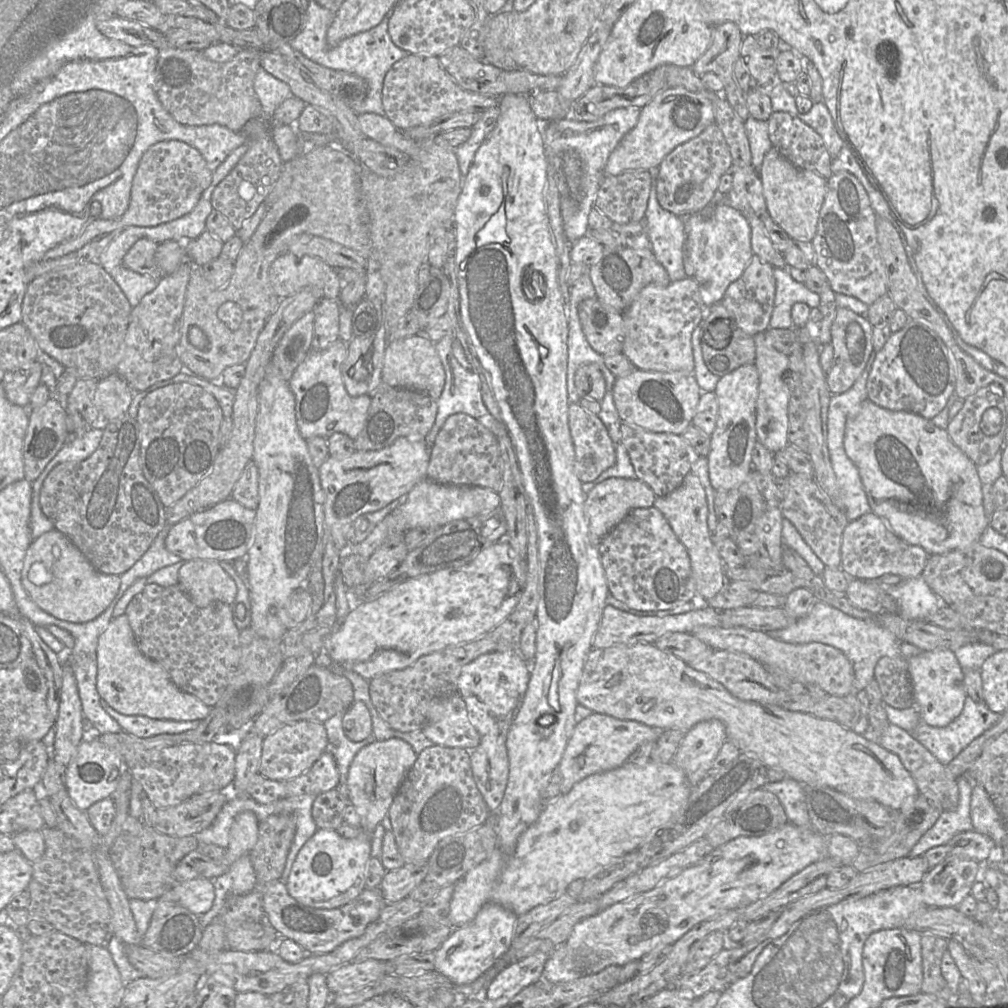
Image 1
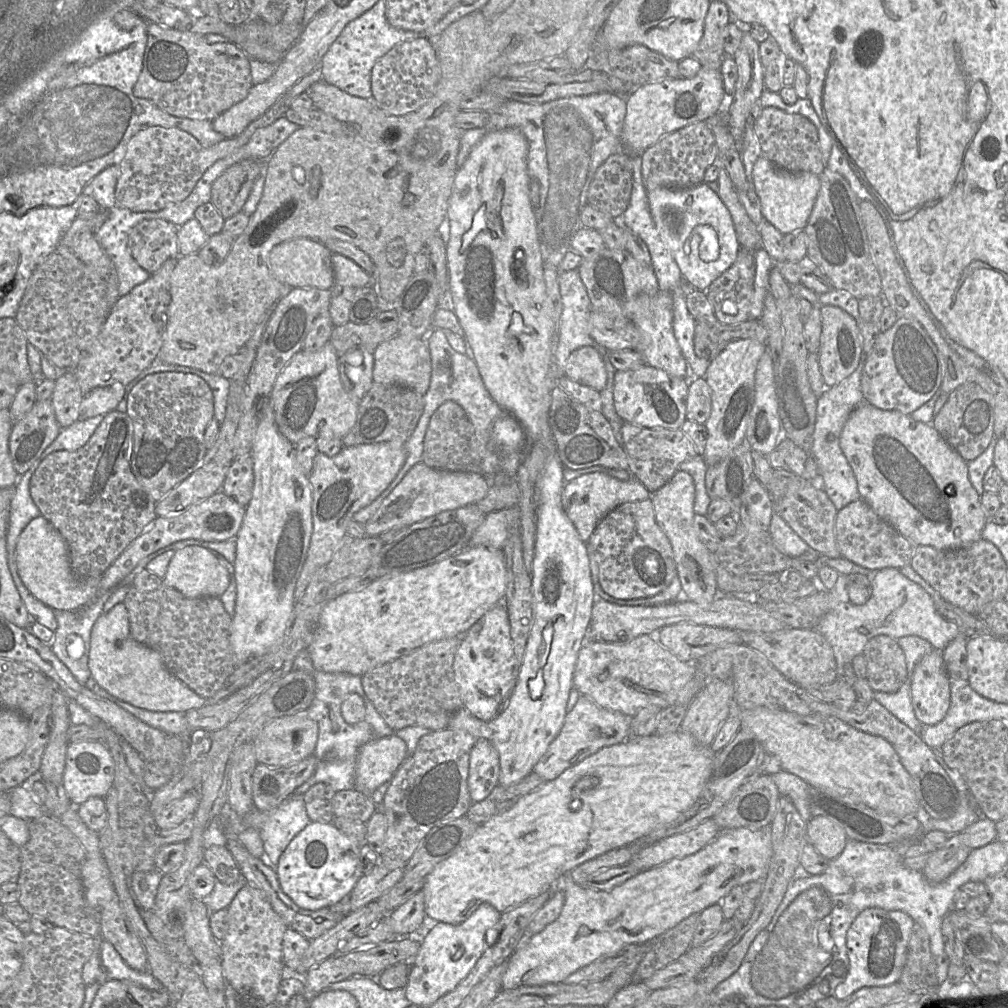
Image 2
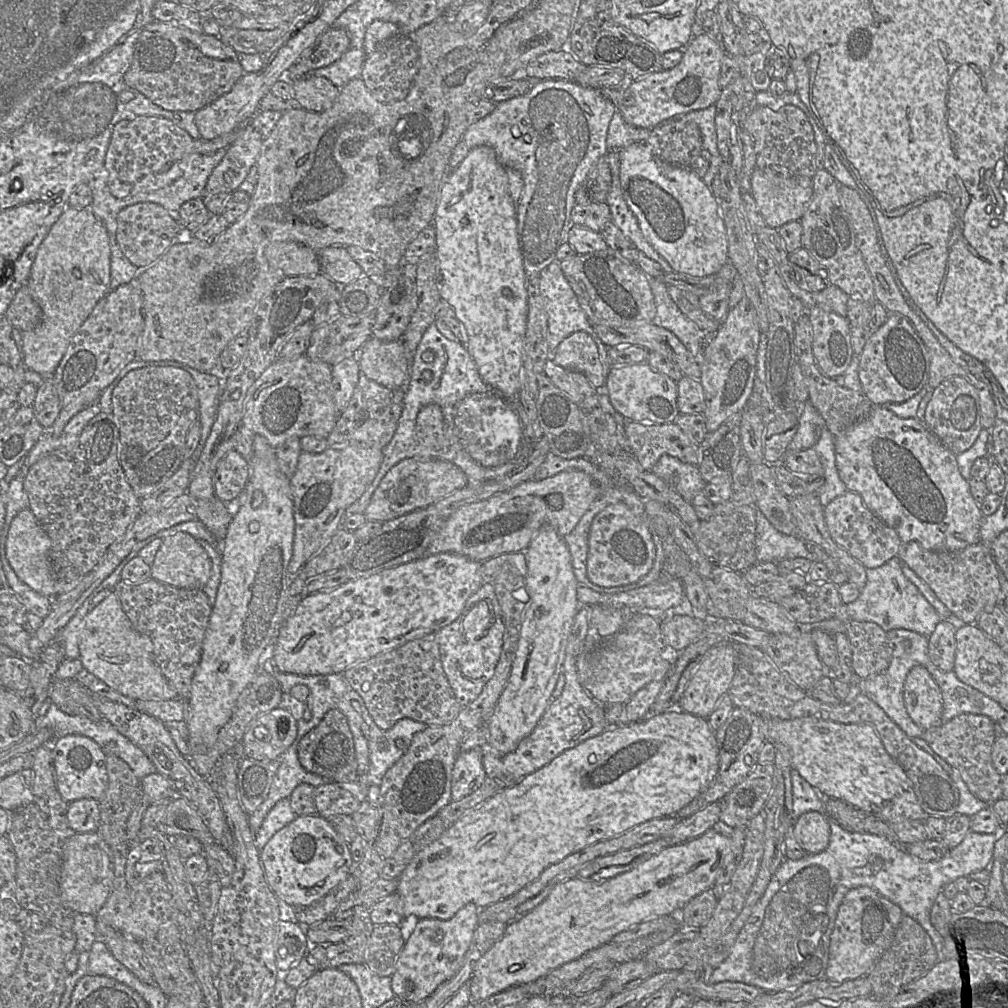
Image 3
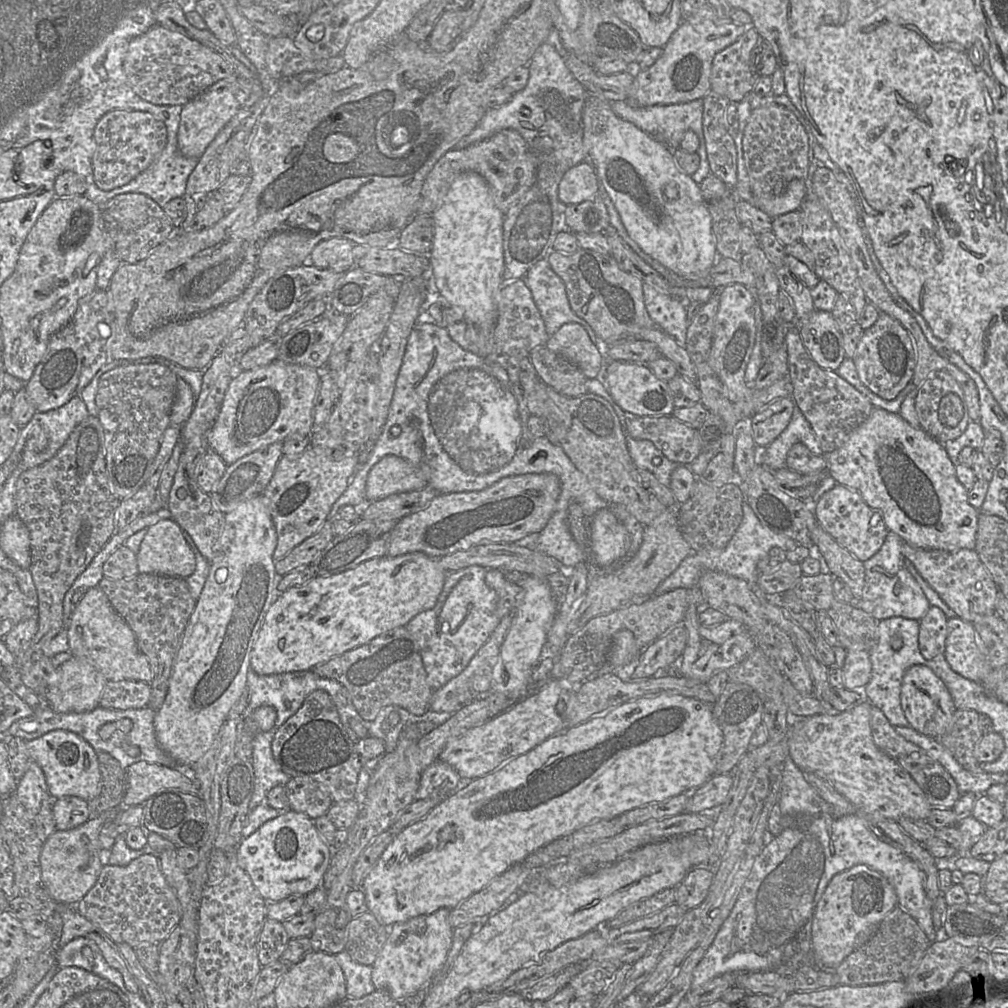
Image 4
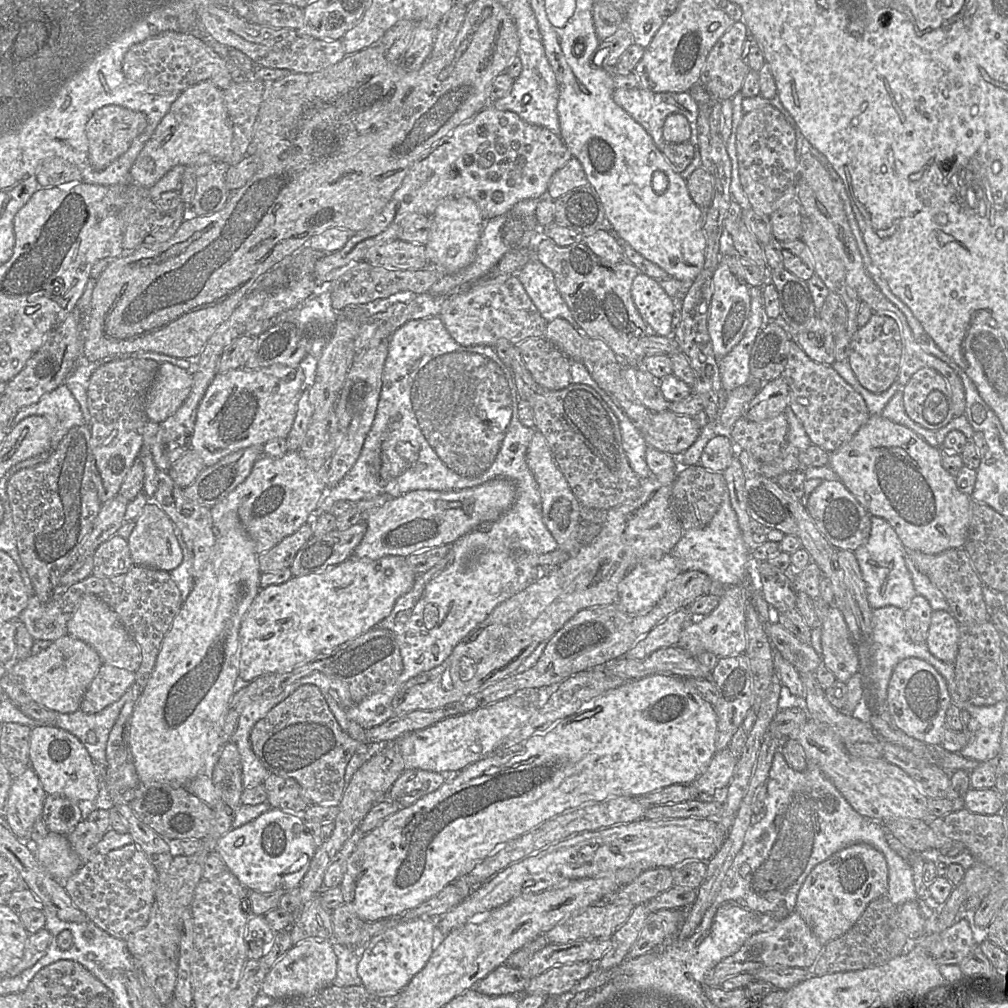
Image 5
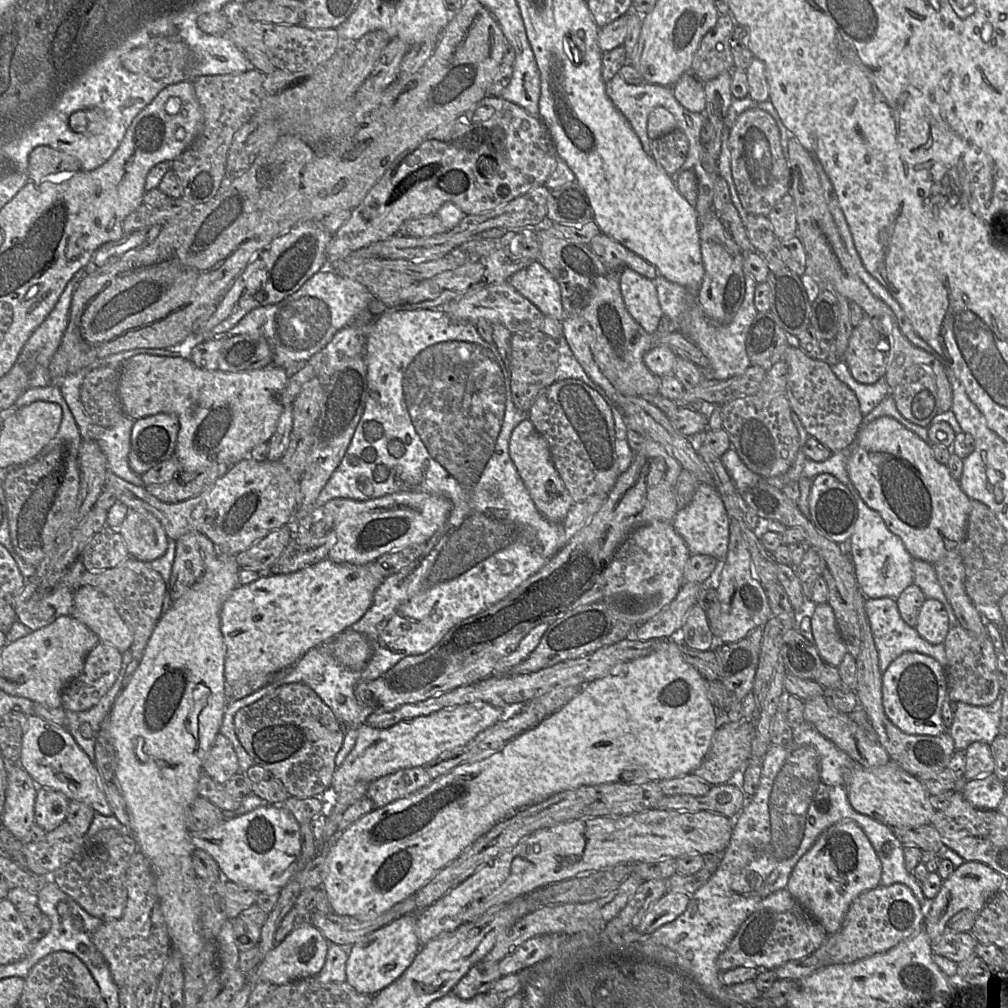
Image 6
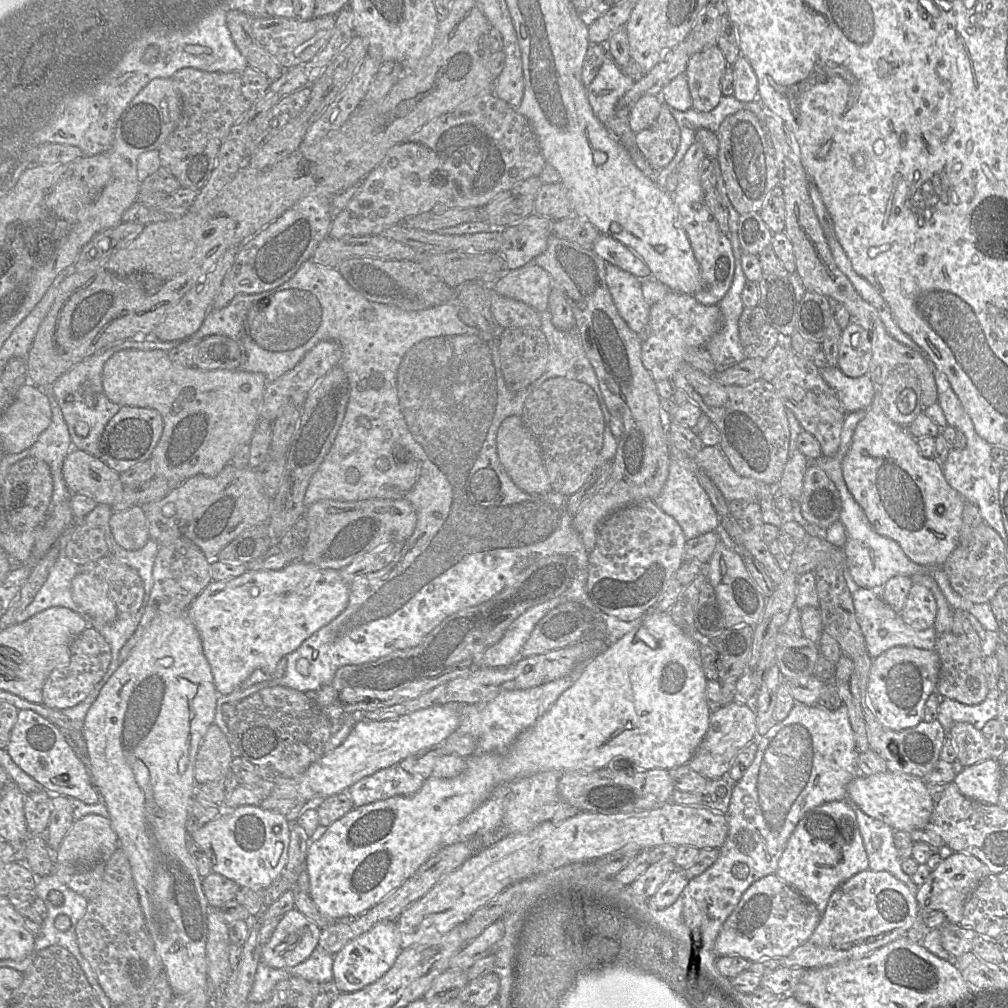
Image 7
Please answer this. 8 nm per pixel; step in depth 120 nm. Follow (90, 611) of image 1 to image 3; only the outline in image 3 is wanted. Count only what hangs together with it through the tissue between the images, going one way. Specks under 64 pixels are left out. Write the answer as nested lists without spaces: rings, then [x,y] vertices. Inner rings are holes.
[[[30,509],[20,511],[12,520],[5,543],[5,555],[12,569],[26,585],[48,597],[55,597],[55,587],[50,570],[51,541]]]

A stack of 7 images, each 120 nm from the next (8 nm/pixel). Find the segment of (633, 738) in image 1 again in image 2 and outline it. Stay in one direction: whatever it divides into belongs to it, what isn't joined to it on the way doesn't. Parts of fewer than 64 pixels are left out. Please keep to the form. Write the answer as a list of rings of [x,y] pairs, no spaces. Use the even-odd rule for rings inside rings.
[[[580,694],[575,706],[567,712],[563,727],[547,751],[533,768],[544,781],[557,778],[567,768],[577,764],[603,747],[619,744],[628,738],[631,717],[602,708]]]

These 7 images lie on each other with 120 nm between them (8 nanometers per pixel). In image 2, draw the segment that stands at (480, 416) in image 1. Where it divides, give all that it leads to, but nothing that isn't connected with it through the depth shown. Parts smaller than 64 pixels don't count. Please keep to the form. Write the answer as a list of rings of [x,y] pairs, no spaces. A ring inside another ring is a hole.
[[[432,328],[426,336],[432,362],[432,377],[429,390],[423,395],[424,412],[419,422],[404,444],[407,452],[406,461],[391,484],[380,494],[385,499],[393,488],[402,480],[409,469],[423,461],[423,441],[433,413],[446,401],[458,403],[466,412],[475,430],[477,446],[483,446],[491,441],[489,428],[491,422],[496,421],[503,424],[507,421],[507,416],[501,411],[502,408],[492,398],[485,387],[482,377],[474,359],[467,354],[461,354],[454,350],[449,344],[444,330]]]

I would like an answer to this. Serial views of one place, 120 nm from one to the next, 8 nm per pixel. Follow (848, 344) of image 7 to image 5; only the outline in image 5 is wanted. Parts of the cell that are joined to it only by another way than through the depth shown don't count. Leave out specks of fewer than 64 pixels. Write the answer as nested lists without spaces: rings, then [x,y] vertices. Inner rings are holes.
[[[889,310],[872,313],[868,322],[851,337],[848,363],[859,383],[872,393],[882,393],[897,379],[902,355],[900,320]]]

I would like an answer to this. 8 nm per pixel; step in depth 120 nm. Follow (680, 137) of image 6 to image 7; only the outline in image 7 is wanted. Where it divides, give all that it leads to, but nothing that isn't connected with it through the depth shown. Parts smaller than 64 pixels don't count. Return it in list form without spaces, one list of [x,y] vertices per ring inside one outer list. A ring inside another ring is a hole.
[[[663,103],[655,122],[647,129],[636,133],[636,144],[649,164],[655,169],[666,167],[674,158],[679,144],[681,131]]]

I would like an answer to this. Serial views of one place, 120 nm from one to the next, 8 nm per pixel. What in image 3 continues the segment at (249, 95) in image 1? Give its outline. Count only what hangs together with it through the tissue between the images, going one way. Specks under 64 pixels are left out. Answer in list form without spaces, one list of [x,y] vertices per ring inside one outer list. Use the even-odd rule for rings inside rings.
[[[152,21],[140,34],[125,83],[169,111],[195,113],[228,93],[244,74],[240,56],[220,38]]]

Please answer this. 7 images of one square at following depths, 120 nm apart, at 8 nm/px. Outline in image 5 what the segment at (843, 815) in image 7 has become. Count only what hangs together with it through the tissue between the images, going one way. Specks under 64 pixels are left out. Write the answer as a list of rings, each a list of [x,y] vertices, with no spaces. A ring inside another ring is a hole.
[[[855,843],[813,868],[798,892],[796,911],[826,944],[846,933],[871,901],[886,894],[887,887],[888,867],[884,855],[870,845]]]

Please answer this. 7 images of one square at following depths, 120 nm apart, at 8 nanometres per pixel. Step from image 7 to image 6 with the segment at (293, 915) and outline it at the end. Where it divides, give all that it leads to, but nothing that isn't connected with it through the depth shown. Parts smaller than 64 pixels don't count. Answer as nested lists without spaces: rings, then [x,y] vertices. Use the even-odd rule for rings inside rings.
[[[311,923],[302,924],[263,957],[253,974],[247,974],[247,982],[256,985],[259,981],[266,981],[280,986],[293,980],[316,976],[325,964],[327,949],[328,940],[320,930]]]

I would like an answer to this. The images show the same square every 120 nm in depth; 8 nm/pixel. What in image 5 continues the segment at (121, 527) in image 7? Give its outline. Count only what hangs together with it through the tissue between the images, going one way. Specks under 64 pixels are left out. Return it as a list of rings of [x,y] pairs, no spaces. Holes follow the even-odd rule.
[[[155,495],[147,498],[147,503],[136,519],[127,543],[134,565],[155,568],[169,573],[182,563],[183,553],[175,534],[173,522],[166,513],[156,505],[153,497],[155,497]]]

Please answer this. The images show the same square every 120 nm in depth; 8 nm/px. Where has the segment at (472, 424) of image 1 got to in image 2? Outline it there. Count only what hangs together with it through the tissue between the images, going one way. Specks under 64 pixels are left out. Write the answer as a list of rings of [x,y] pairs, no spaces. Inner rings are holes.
[[[446,401],[431,416],[423,441],[422,459],[427,466],[437,470],[482,473],[474,427],[458,403]]]

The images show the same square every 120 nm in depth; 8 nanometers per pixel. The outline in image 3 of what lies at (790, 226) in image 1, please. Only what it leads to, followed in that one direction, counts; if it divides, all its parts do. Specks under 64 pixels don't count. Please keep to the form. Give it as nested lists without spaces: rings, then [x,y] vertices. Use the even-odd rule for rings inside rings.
[[[755,168],[751,178],[752,196],[766,224],[778,229],[787,222],[801,220],[813,196],[813,181],[805,176],[782,175],[771,169]]]

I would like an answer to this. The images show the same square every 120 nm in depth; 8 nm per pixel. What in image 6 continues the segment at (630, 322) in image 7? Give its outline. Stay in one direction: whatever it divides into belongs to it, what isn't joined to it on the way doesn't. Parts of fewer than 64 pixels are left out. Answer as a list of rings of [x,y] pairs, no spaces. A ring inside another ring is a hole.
[[[625,268],[620,279],[621,294],[630,315],[649,334],[654,334],[663,316],[653,281]]]

